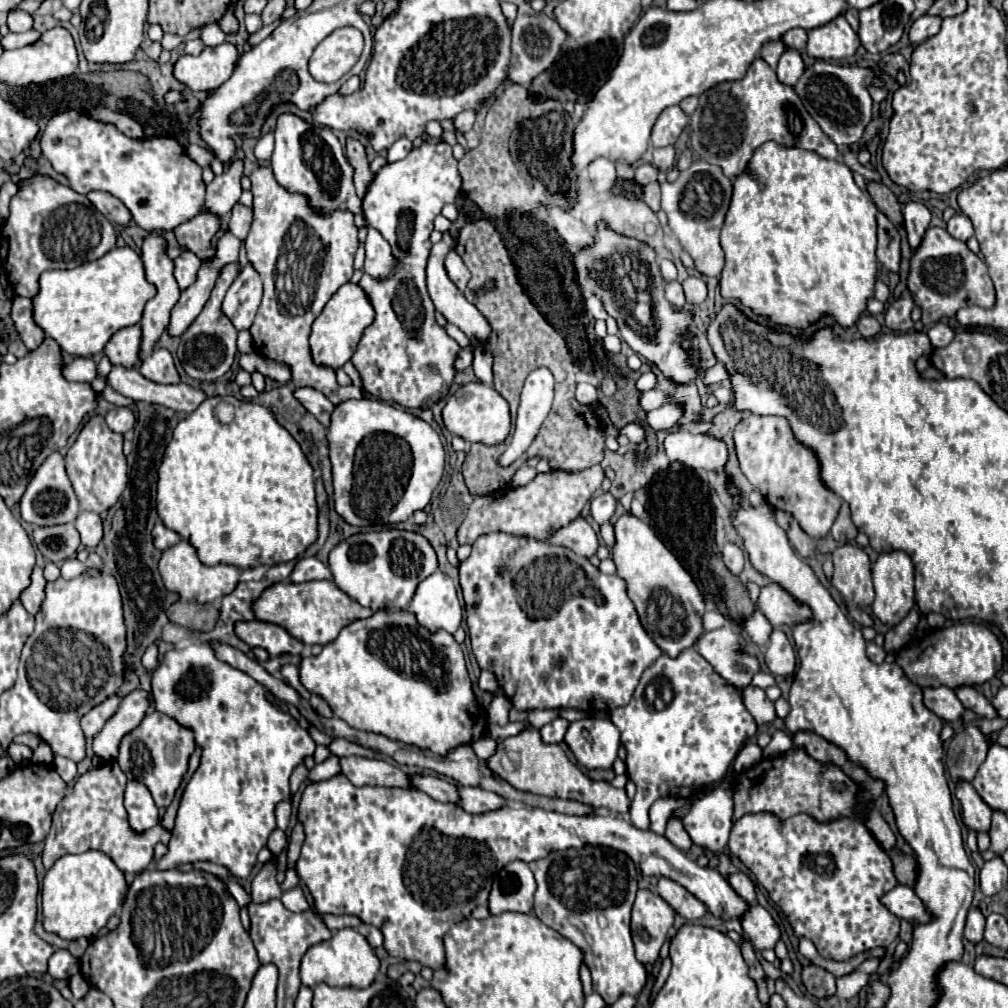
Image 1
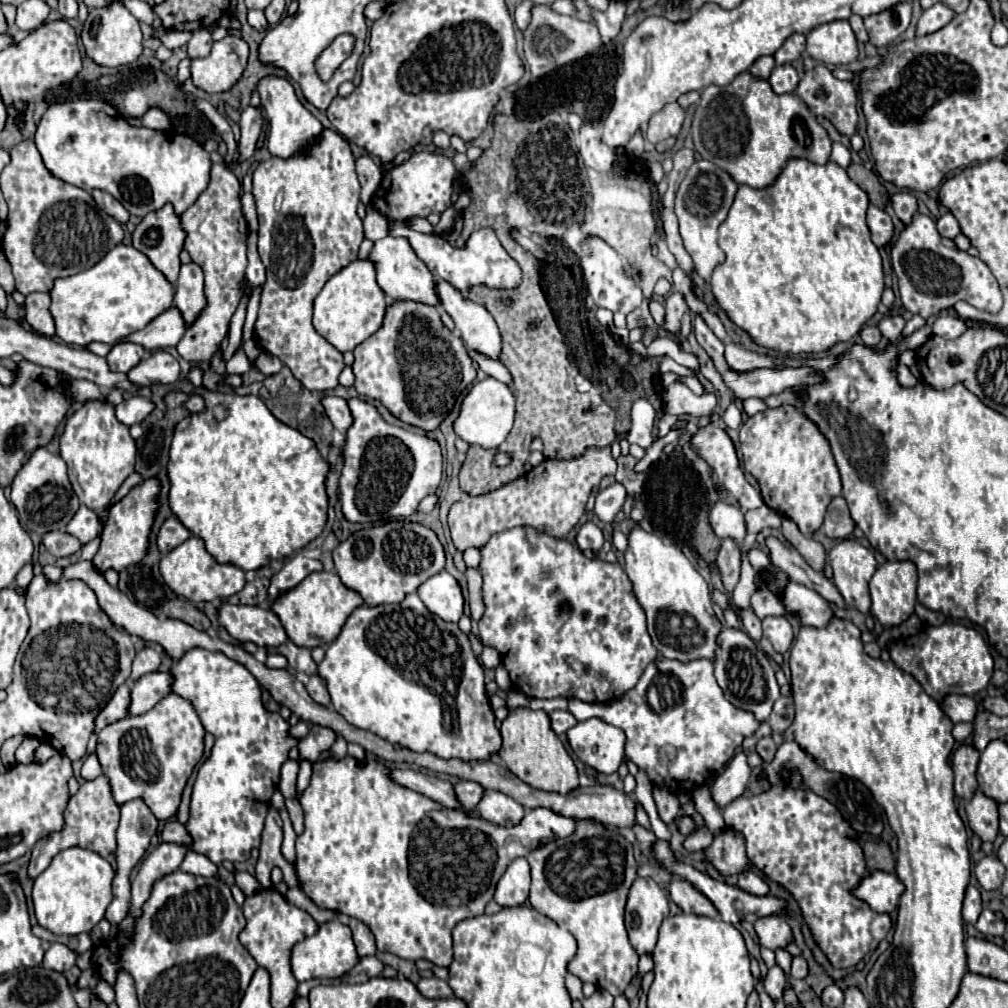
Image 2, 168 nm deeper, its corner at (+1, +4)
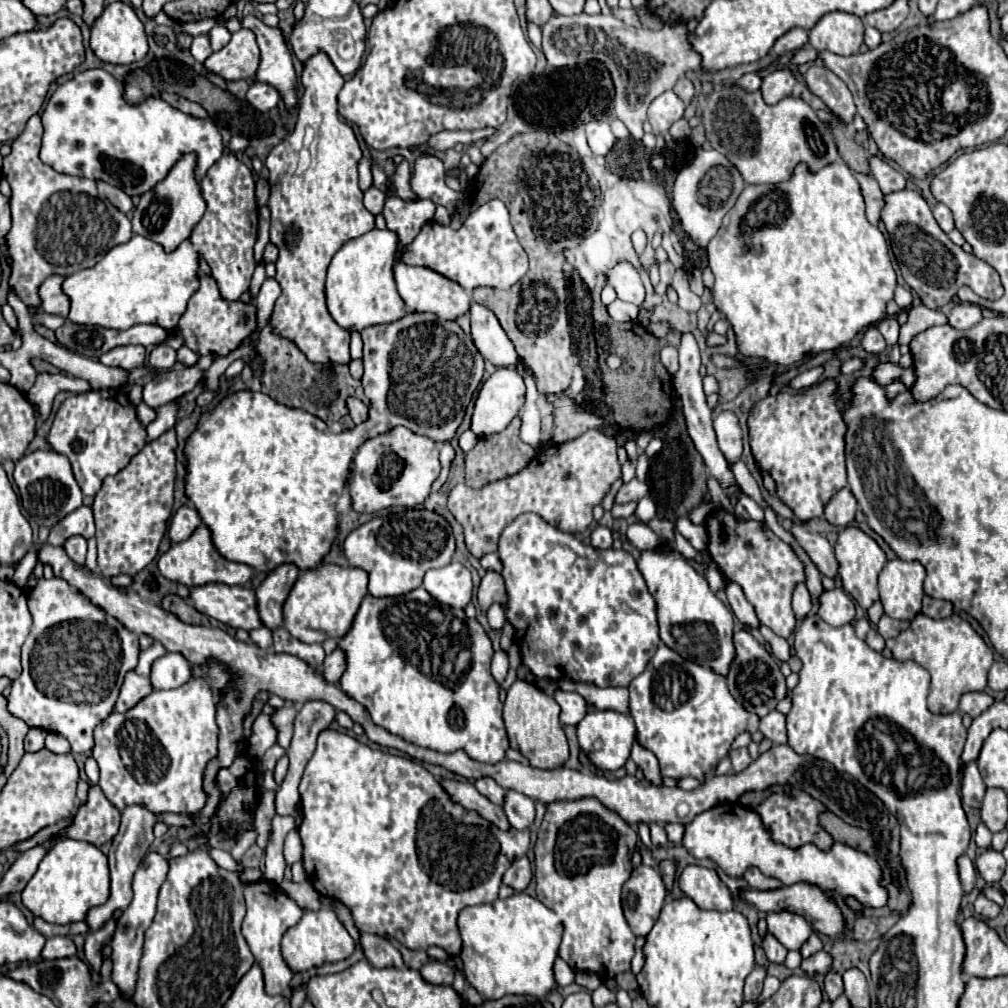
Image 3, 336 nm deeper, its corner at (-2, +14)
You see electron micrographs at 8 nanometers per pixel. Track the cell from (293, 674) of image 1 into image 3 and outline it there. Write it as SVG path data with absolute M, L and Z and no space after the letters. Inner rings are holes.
M258 628L250 632L250 638L262 648L262 650L270 650L272 648L272 632L268 628Z

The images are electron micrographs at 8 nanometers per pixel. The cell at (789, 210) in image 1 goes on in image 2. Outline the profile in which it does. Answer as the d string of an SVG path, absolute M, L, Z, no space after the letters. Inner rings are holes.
M795 158L795 160L789 160L789 164L783 168L783 172L777 176L777 180L769 188L755 190L755 188L749 188L749 186L739 186L735 202L733 202L729 214L727 214L727 220L719 226L719 232L717 232L719 246L725 252L725 262L719 264L713 270L713 276L711 276L711 292L717 300L717 304L725 310L725 314L729 316L729 320L735 326L743 328L751 336L751 340L755 344L759 344L763 348L769 348L769 350L783 352L783 354L801 354L801 352L821 354L821 352L829 350L831 346L839 344L839 342L851 340L855 334L859 334L863 324L867 320L871 320L873 314L877 312L877 306L881 302L881 294L883 294L883 288L885 288L881 256L879 256L877 246L871 242L869 228L867 228L867 222L865 222L867 206L869 206L867 192L863 192L847 176L847 172L841 166L837 166L835 162L827 162L825 166L819 166L819 164L813 164L809 160Z

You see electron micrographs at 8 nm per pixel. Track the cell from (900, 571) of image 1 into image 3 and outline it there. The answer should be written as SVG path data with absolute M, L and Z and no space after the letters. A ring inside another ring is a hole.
M900 558L890 560L880 576L878 590L884 612L896 620L912 620L922 606L922 582L926 570L920 562L906 562Z

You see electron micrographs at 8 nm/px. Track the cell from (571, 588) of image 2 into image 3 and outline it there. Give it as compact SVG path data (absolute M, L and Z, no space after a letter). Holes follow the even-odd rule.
M522 514L520 518L516 518L512 524L508 524L502 530L500 542L498 542L498 556L502 562L500 576L504 578L506 596L508 596L506 602L502 604L502 610L506 614L506 620L514 626L514 642L520 648L522 664L528 666L536 678L548 678L548 680L566 678L572 682L588 682L588 684L596 684L596 686L604 688L604 686L628 686L632 682L632 678L636 678L638 674L644 672L646 664L650 662L650 658L654 656L654 652L660 644L660 636L658 636L658 624L656 624L656 602L650 596L646 582L636 568L636 560L632 558L632 554L628 554L624 550L614 550L614 548L598 550L598 548L586 546L580 540L576 540L572 534L556 530L554 526L548 526L548 522L544 522L538 514Z

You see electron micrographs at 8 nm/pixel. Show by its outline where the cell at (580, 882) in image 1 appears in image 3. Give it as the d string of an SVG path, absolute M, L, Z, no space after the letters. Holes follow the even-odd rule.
M596 798L548 804L534 844L536 898L562 918L564 934L560 944L560 958L572 966L572 970L588 970L604 980L630 970L636 936L624 920L620 890L632 874L632 854L636 840L636 832L616 812L604 808Z

